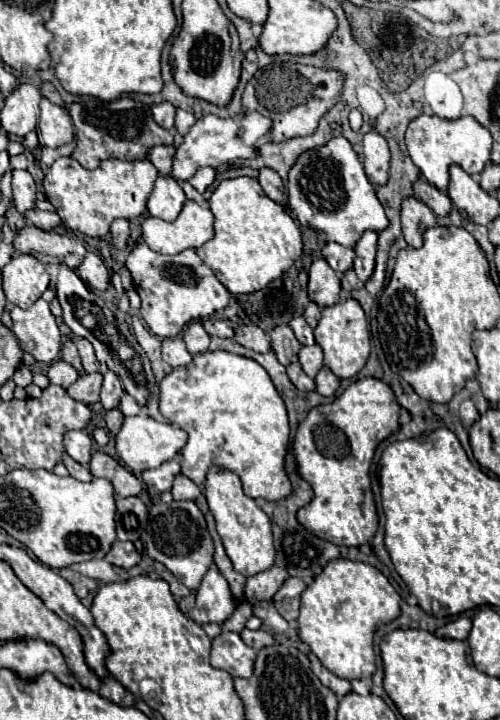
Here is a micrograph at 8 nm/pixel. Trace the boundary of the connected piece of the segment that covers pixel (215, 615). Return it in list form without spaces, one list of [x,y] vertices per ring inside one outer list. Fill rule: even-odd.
[[[216,565],[208,569],[200,587],[196,589],[196,605],[190,617],[196,623],[224,623],[234,613],[234,597],[228,581],[220,575]]]

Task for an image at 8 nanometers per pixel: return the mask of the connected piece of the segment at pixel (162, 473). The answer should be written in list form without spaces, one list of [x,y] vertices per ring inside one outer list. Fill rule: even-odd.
[[[170,459],[162,463],[158,469],[150,469],[142,473],[142,479],[150,491],[150,495],[158,495],[162,491],[170,491],[174,477],[180,473],[180,463],[176,459]]]

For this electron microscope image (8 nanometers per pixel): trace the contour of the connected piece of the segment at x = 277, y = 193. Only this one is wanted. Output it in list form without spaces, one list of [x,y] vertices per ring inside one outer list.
[[[260,169],[258,181],[260,181],[264,193],[272,201],[282,203],[282,199],[284,199],[284,185],[282,185],[282,179],[280,179],[280,175],[276,171],[272,171],[272,169]]]

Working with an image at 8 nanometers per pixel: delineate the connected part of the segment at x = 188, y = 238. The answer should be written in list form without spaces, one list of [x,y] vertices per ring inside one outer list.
[[[186,201],[178,219],[168,223],[158,217],[148,217],[142,223],[146,245],[164,255],[176,255],[184,249],[198,249],[214,237],[214,215],[196,201]]]

